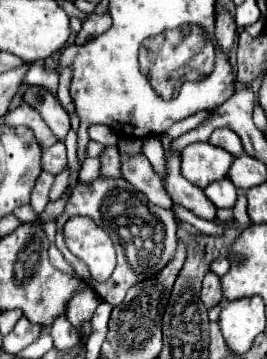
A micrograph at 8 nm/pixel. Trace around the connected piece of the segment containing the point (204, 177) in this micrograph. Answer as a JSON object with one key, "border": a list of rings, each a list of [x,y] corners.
{"border":[[[195,142],[185,146],[183,150],[183,176],[199,186],[207,188],[211,182],[221,180],[227,176],[235,156],[231,156],[227,150],[213,146],[209,142]]]}

